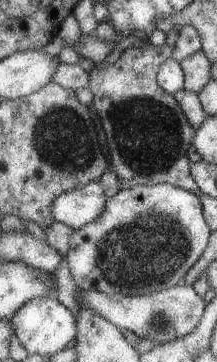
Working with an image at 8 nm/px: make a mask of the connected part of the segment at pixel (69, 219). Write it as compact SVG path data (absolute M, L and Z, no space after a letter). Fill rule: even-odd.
M92 181L84 184L82 188L62 192L52 202L52 216L70 228L82 228L104 211L107 197L103 190L99 181Z

